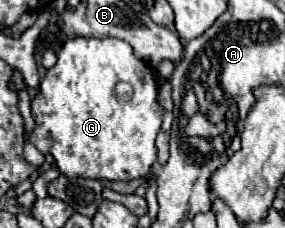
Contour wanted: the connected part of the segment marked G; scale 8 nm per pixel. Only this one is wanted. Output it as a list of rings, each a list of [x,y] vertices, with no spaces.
[[[68,38],[58,52],[54,68],[40,82],[40,94],[32,100],[36,128],[30,142],[42,152],[52,154],[64,176],[86,176],[98,180],[136,180],[144,178],[158,158],[156,134],[162,124],[164,108],[158,104],[156,72],[134,56],[130,44],[120,38]]]

